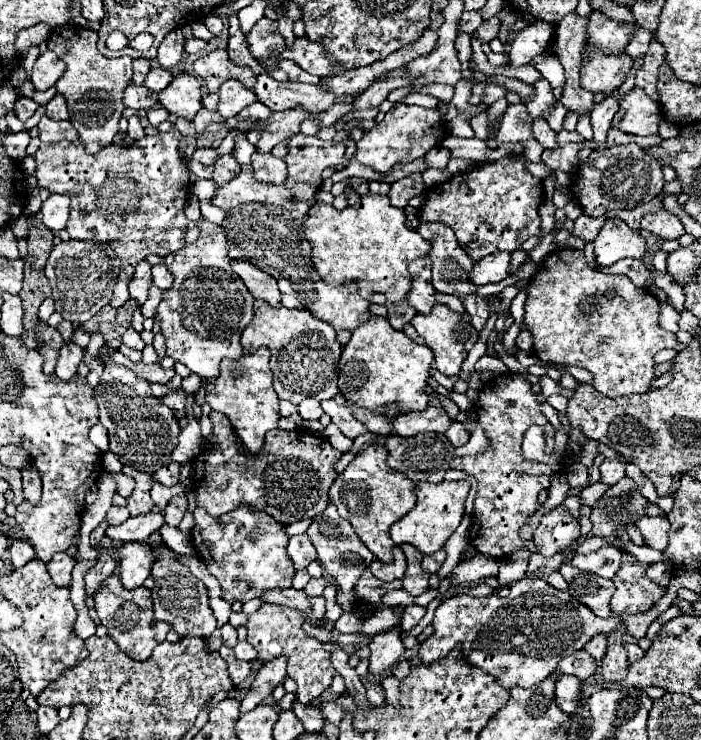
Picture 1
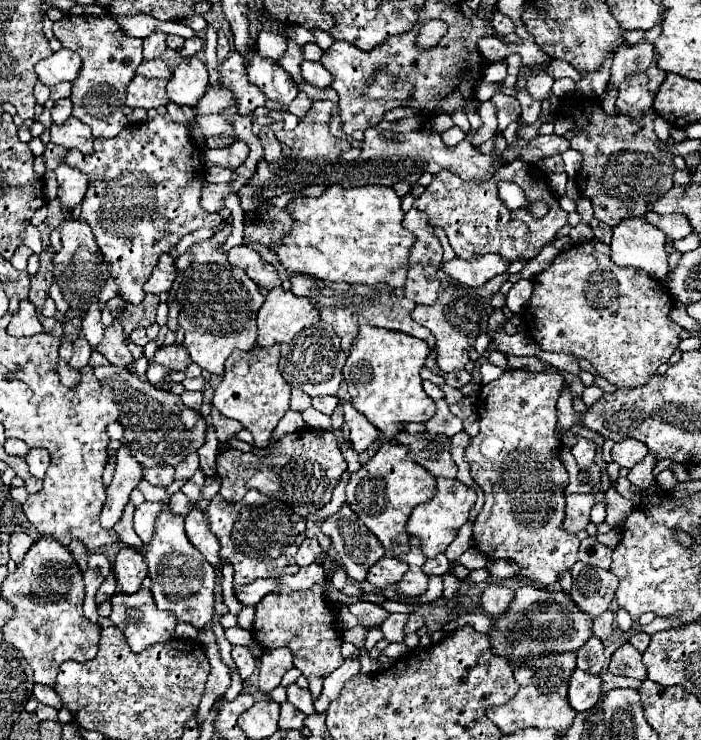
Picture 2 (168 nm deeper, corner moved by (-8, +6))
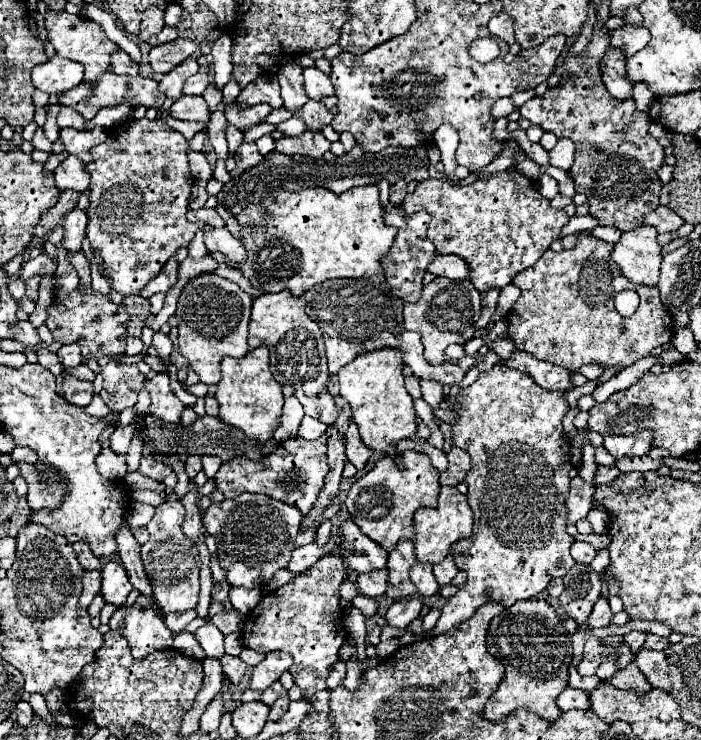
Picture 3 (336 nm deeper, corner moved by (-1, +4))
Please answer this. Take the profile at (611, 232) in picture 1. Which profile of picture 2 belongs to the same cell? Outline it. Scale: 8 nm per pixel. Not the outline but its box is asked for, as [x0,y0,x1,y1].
[612,218,670,280]

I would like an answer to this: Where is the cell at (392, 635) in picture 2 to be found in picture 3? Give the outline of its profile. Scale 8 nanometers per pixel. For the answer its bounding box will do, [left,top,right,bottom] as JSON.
[385,598,423,628]

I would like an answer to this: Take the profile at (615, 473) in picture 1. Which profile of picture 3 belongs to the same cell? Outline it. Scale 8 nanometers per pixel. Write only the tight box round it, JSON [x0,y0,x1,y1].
[605,432,651,460]

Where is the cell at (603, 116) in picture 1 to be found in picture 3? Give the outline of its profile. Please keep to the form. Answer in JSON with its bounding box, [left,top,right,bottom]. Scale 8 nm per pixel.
[611,24,649,58]

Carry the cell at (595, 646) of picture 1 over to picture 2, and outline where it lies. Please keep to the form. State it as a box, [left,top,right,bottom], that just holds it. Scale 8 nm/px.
[592,610,614,640]

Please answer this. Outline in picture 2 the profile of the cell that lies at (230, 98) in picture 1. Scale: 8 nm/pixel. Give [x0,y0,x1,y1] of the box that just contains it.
[194,88,236,114]

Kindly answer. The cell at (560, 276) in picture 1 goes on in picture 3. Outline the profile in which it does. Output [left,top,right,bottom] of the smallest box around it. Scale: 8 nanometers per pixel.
[507,232,673,372]

